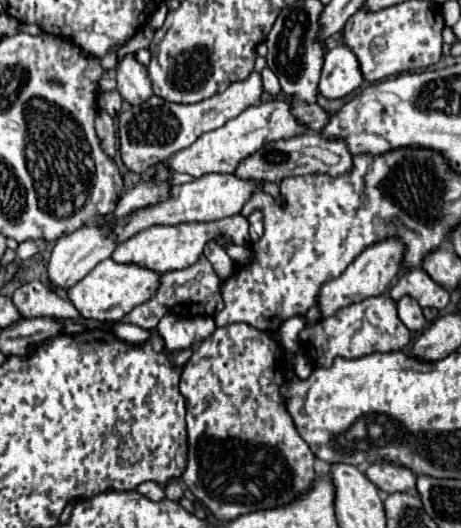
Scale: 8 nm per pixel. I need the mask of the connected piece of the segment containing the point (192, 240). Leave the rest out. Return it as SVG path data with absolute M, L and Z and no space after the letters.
M236 214L230 218L216 220L216 222L190 222L190 224L176 224L176 226L146 228L146 230L138 232L136 236L132 236L130 240L126 240L126 244L118 244L112 254L112 260L118 264L138 264L138 266L150 268L152 272L162 276L166 272L192 266L198 260L198 256L202 254L204 244L214 240L220 234L228 236L234 244L240 244L240 246L250 244L248 220L242 214Z

